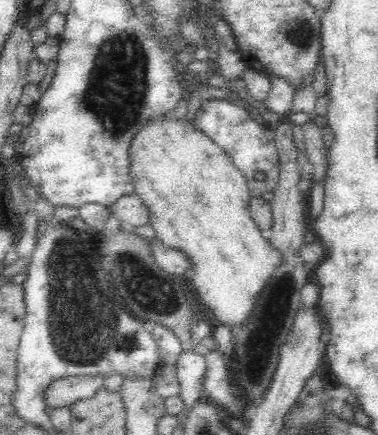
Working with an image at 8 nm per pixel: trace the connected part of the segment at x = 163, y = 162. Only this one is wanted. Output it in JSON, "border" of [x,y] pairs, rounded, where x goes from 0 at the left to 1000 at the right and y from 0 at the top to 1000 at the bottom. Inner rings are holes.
{"border":[[[439,257],[439,262],[413,262],[413,271],[402,271],[376,299],[365,299],[365,308],[349,317],[339,356],[344,356],[344,407],[349,407],[349,418],[357,430],[357,446],[392,478],[394,515],[407,522],[407,531],[413,531],[418,549],[429,561],[455,572],[471,572],[471,577],[492,582],[492,591],[503,591],[508,616],[503,616],[495,634],[497,639],[508,639],[508,657],[519,662],[519,671],[524,671],[524,680],[529,680],[529,694],[545,699],[545,708],[550,708],[556,722],[571,731],[571,740],[598,745],[608,759],[614,759],[614,752],[627,749],[624,743],[640,745],[656,740],[651,731],[656,731],[656,722],[667,717],[683,676],[698,667],[704,648],[709,648],[712,639],[725,632],[733,618],[746,609],[749,591],[725,563],[693,543],[693,533],[669,510],[659,480],[659,467],[667,453],[659,446],[653,418],[638,391],[630,391],[630,386],[614,377],[608,361],[587,347],[558,317],[550,317],[516,292],[508,276],[492,278],[492,267],[487,274],[452,274],[447,257]]]}

